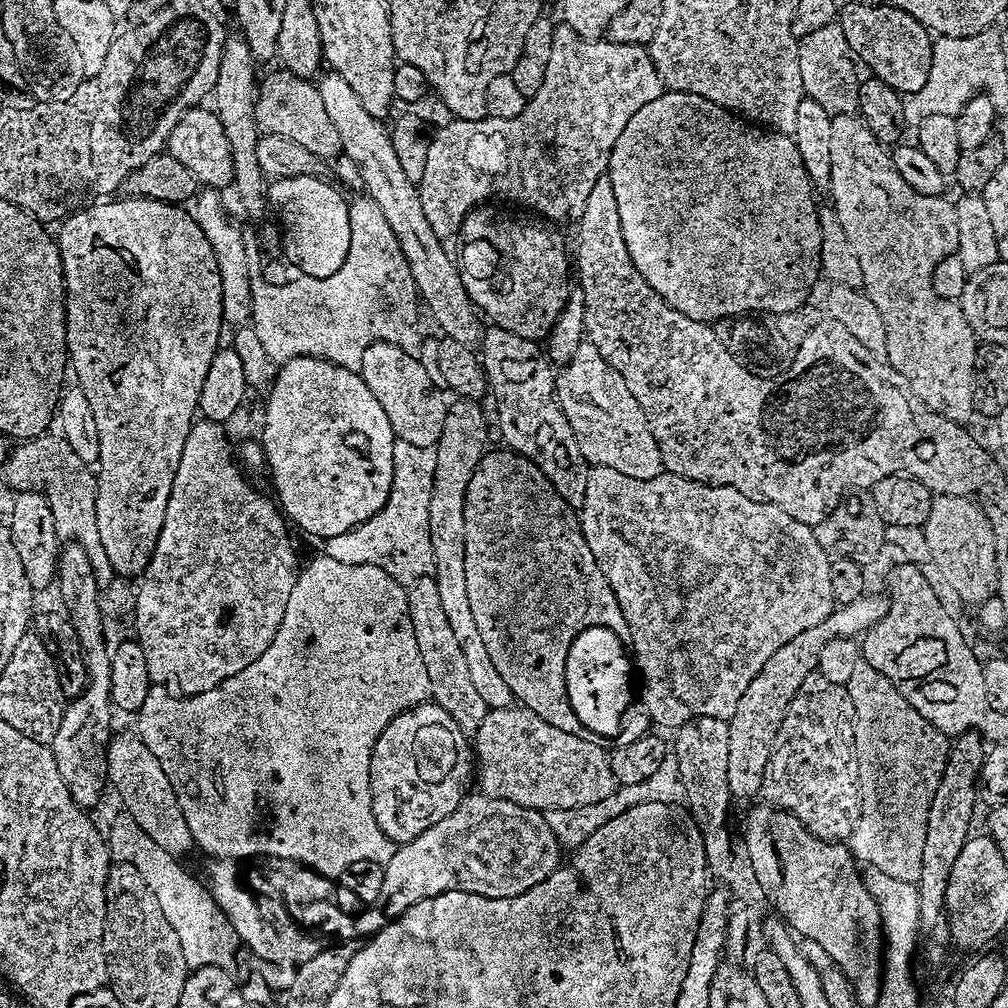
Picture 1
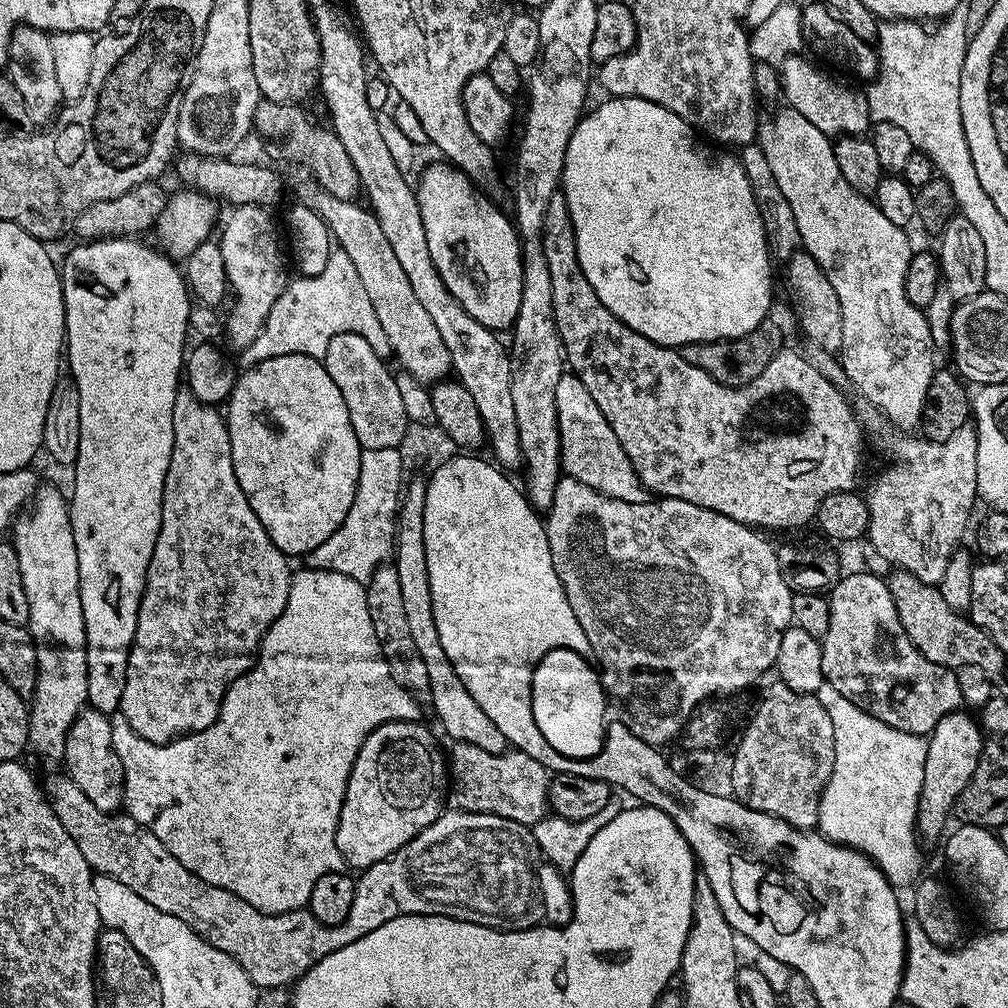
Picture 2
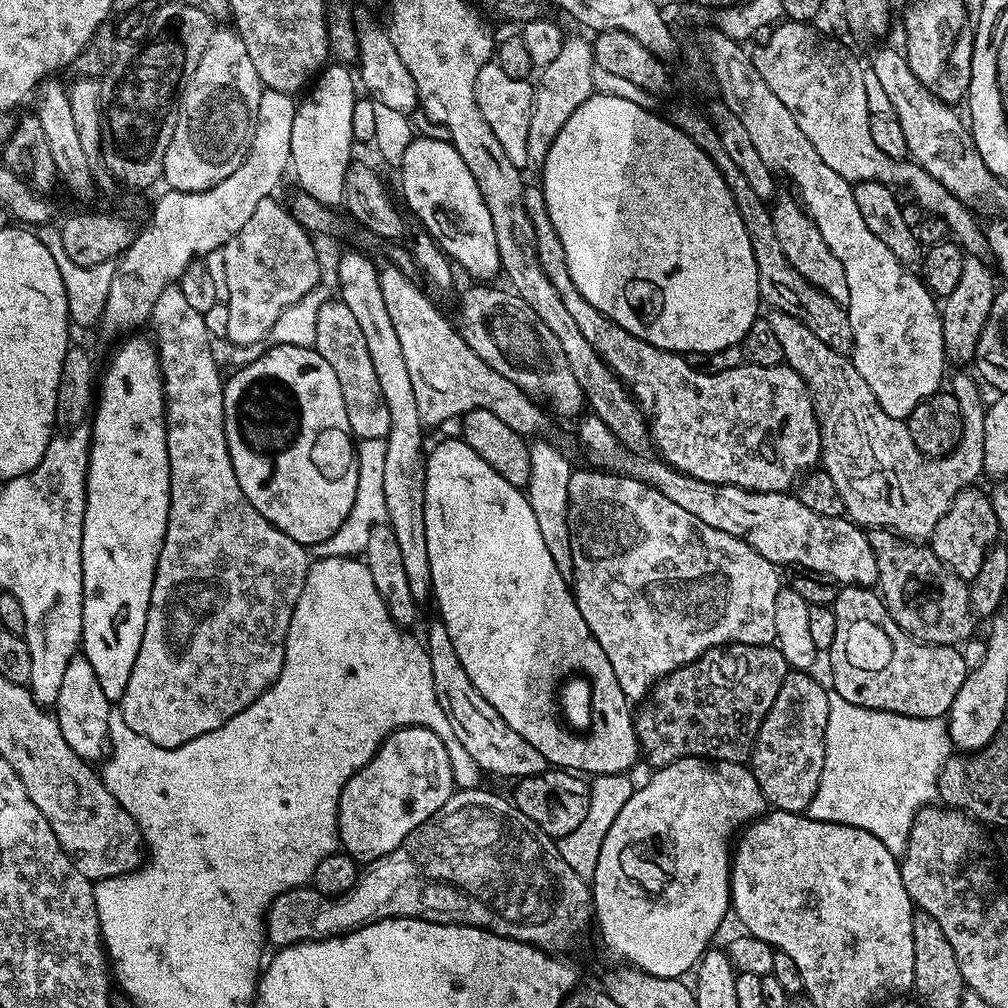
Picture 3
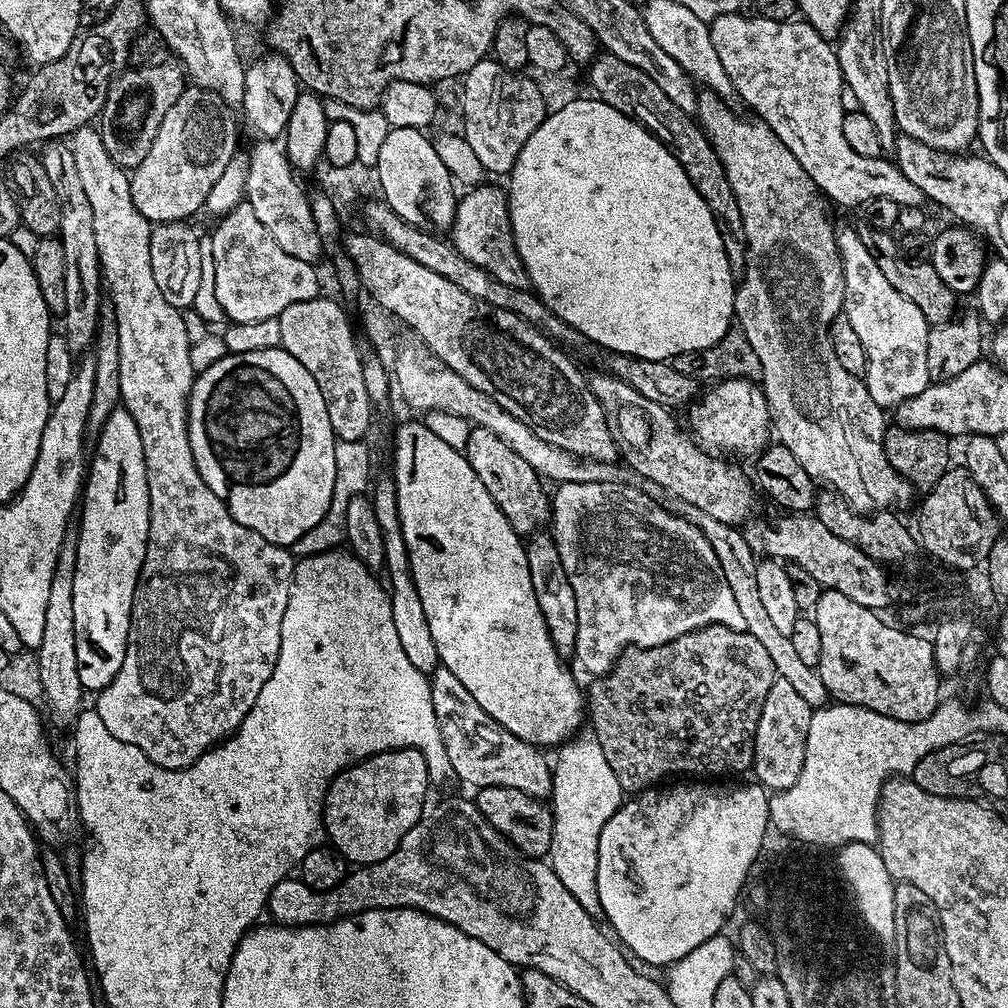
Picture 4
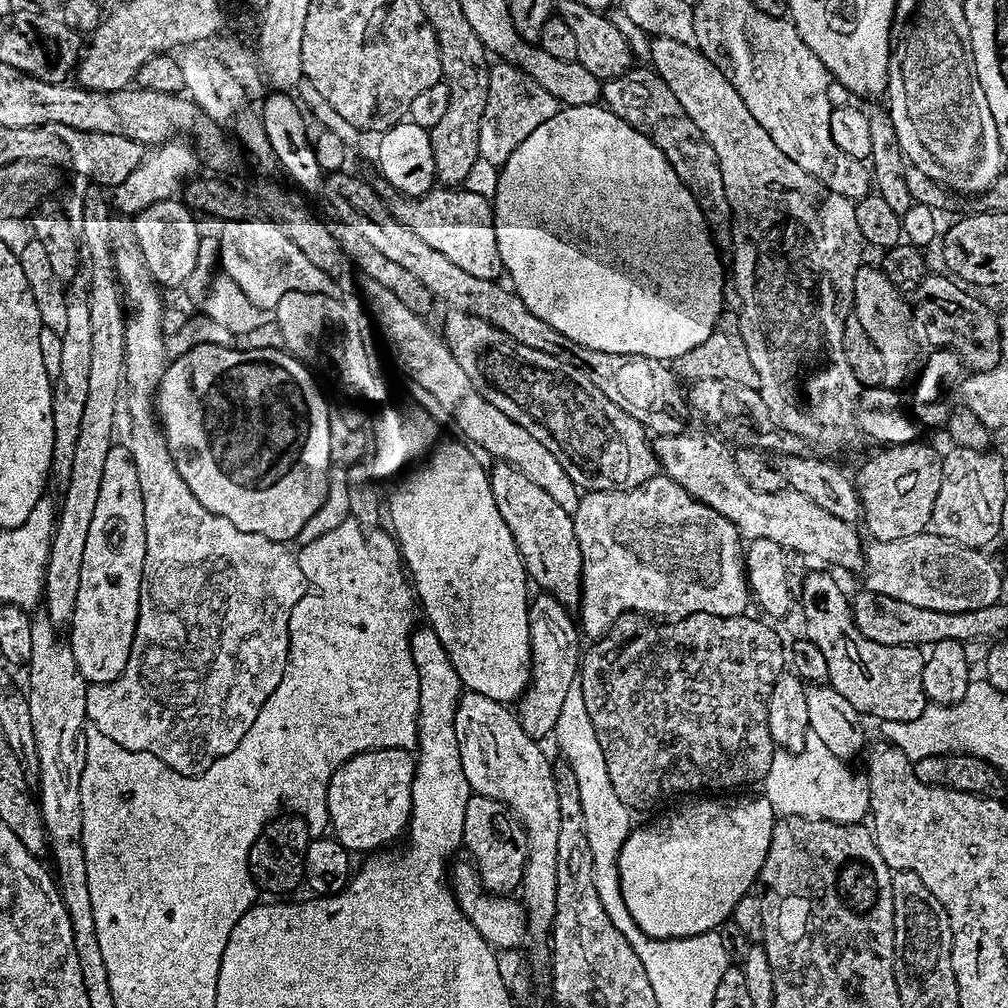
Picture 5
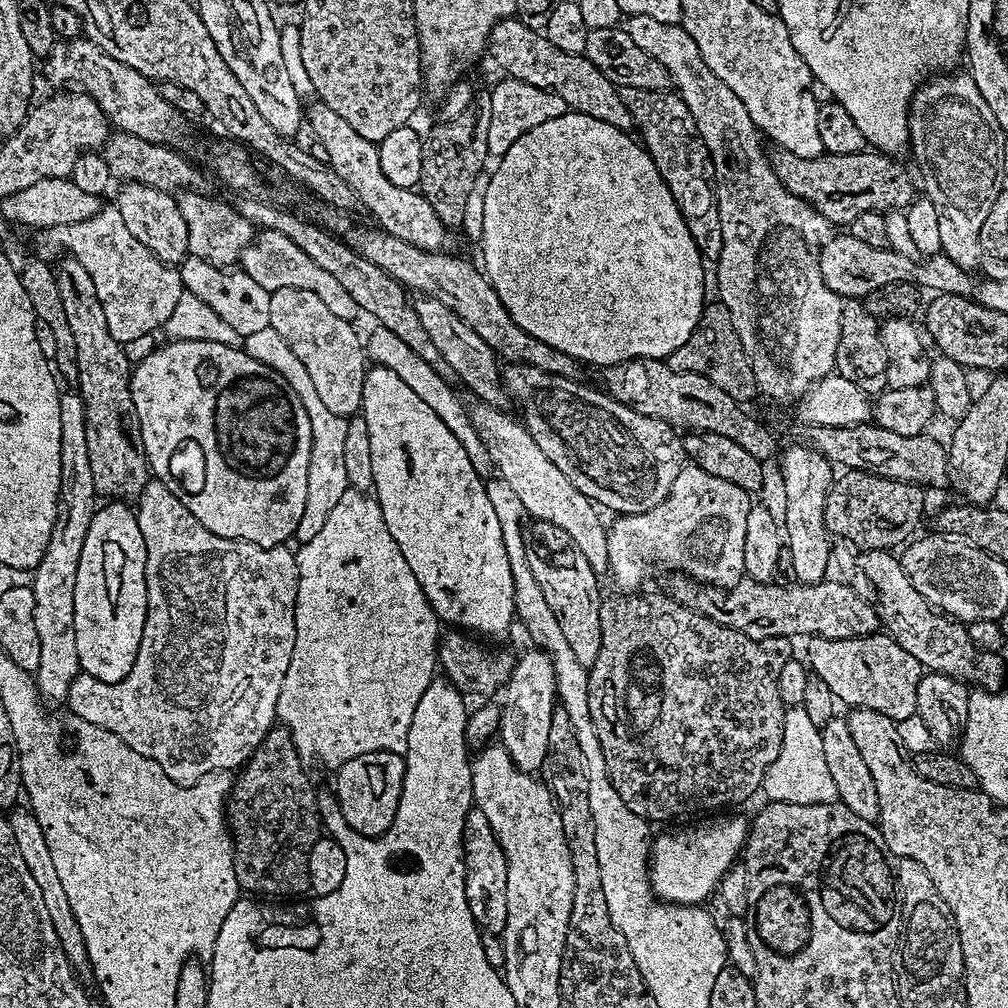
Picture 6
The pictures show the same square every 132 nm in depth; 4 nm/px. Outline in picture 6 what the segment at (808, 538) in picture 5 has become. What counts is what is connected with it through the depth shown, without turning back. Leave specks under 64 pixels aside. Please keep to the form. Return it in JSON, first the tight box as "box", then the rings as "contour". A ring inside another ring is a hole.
{"box":[831,539,1005,692],"contour":[[[837,539],[831,545],[831,559],[834,568],[840,572],[839,579],[848,584],[866,598],[870,606],[880,616],[883,631],[896,641],[906,654],[918,658],[921,669],[929,672],[941,672],[955,680],[971,682],[977,689],[985,692],[998,692],[1005,687],[1004,664],[995,652],[983,652],[970,642],[967,627],[961,621],[945,616],[943,612],[932,607],[910,582],[900,565],[900,556],[882,548],[862,548],[851,544],[849,540]]]}

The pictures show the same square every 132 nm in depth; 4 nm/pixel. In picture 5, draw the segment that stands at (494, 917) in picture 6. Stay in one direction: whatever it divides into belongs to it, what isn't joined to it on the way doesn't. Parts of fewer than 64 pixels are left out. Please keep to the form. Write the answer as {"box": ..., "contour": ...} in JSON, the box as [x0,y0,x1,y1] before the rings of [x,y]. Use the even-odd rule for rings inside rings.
{"box":[463,795,528,896],"contour":[[[472,795],[466,802],[463,847],[473,856],[476,873],[485,892],[507,896],[521,887],[524,863],[528,861],[528,835],[524,826],[502,802],[489,796]]]}

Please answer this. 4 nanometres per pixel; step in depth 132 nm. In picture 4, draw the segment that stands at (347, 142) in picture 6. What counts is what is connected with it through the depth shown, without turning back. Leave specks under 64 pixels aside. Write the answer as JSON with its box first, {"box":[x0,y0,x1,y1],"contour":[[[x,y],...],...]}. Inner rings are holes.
{"box":[450,182,529,290],"contour":[[[485,182],[459,197],[456,201],[455,223],[450,228],[450,243],[466,258],[466,262],[474,262],[474,266],[482,266],[489,275],[496,279],[497,285],[524,290],[529,287],[528,271],[518,254],[518,246],[514,242],[508,194],[503,187],[491,188]]]}

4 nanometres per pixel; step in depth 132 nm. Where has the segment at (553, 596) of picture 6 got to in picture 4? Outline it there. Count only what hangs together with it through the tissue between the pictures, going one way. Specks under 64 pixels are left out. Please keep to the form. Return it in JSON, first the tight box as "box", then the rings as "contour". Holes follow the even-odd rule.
{"box":[466,427,552,537],"contour":[[[473,427],[469,434],[466,455],[470,466],[474,466],[474,474],[478,474],[482,486],[486,486],[490,498],[494,498],[498,510],[502,510],[506,522],[510,522],[517,536],[531,537],[543,529],[540,528],[543,524],[545,527],[549,523],[552,505],[549,489],[544,489],[545,481],[534,470],[534,466],[525,462],[509,444],[502,442],[498,434],[485,428]]]}

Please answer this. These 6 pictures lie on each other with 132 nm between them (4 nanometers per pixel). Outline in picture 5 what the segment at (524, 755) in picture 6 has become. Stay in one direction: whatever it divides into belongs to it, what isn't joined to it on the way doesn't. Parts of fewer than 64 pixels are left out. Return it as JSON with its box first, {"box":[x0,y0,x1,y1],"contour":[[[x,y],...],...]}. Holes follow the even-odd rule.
{"box":[518,594,582,738],"contour":[[[547,594],[536,595],[531,597],[528,605],[532,676],[528,679],[524,695],[518,701],[518,715],[522,730],[526,730],[530,737],[541,738],[555,729],[562,702],[570,690],[570,682],[578,679],[582,659],[582,632],[573,613],[564,608],[558,598]]]}

